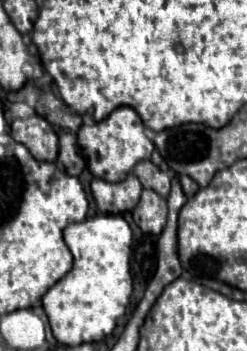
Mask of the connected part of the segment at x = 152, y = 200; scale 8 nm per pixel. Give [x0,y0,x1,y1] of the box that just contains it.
[132,189,168,235]

